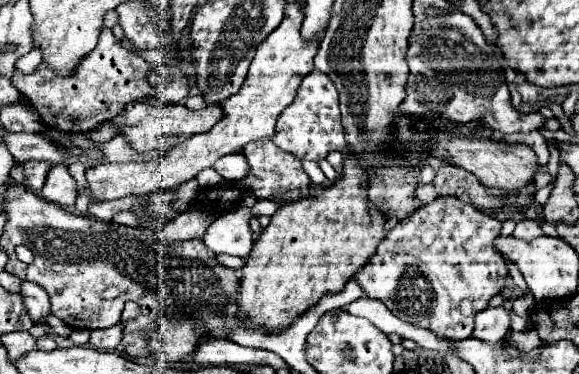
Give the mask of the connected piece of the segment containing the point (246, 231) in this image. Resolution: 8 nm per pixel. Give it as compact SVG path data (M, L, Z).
M263 199L258 200L251 208L238 206L232 212L220 214L208 226L206 234L200 240L206 244L206 248L210 248L216 254L226 252L246 260L250 254L250 244L252 244L252 232L250 232L248 220L259 215L271 217L283 202L285 200L277 202Z

